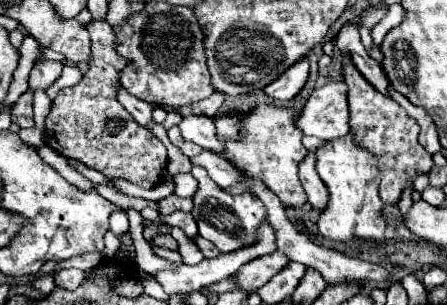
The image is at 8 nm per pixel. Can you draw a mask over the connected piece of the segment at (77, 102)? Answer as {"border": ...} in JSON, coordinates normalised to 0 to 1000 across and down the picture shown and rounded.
{"border":[[[204,66],[195,105],[204,125],[204,203],[195,203],[181,269],[132,295],[114,334],[101,407],[105,472],[136,511],[168,518],[239,584],[280,584],[315,616],[347,616],[374,557],[374,485],[324,413],[306,407],[257,321],[266,236],[284,197],[257,170],[248,79]]]}

